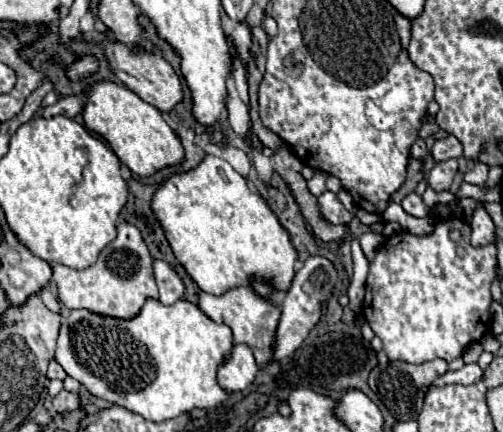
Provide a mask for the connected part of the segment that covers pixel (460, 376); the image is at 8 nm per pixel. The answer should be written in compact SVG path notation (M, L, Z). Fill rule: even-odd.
M471 363L471 365L465 365L463 369L459 369L459 371L447 371L445 375L437 377L437 381L433 381L433 387L457 383L457 381L463 383L463 385L471 385L471 383L477 383L481 377L483 377L483 369L477 363Z

